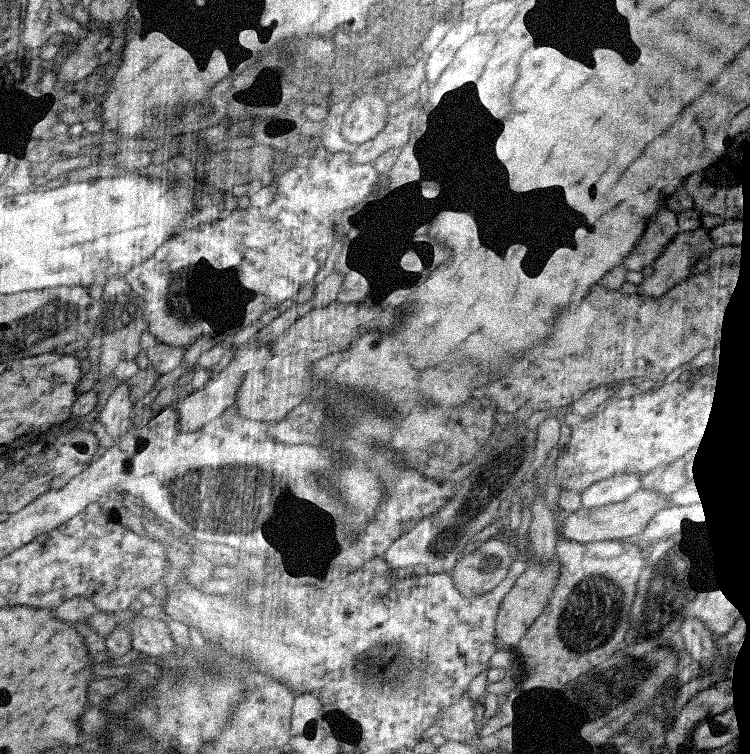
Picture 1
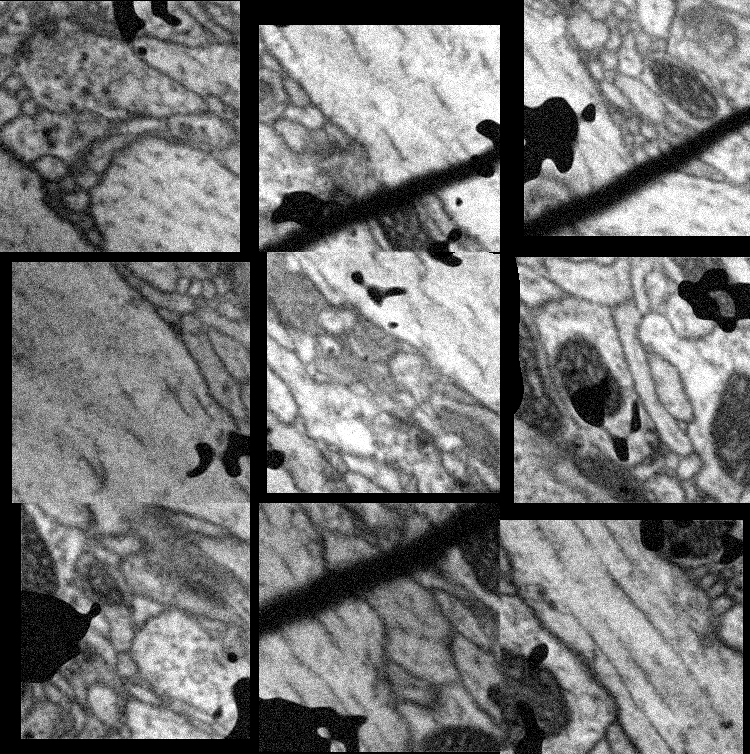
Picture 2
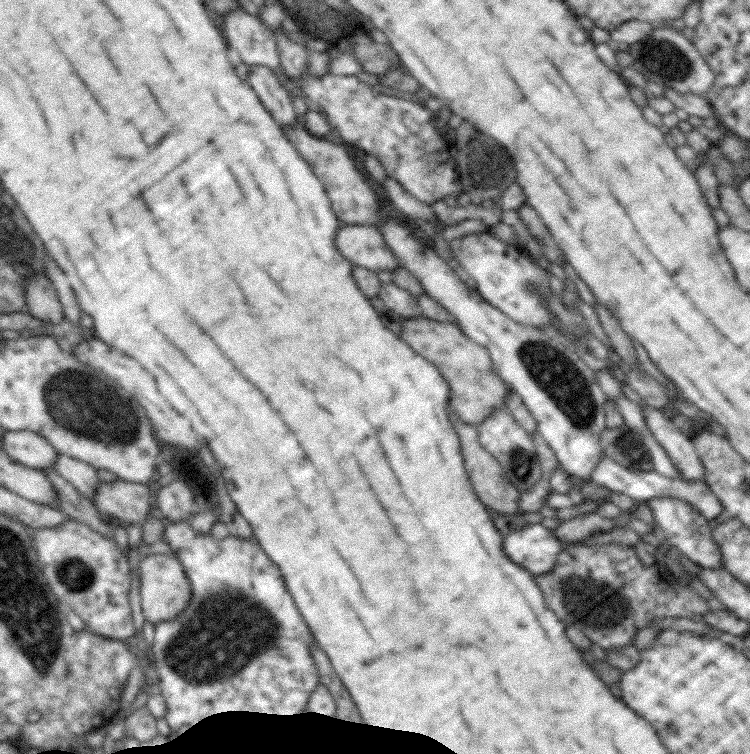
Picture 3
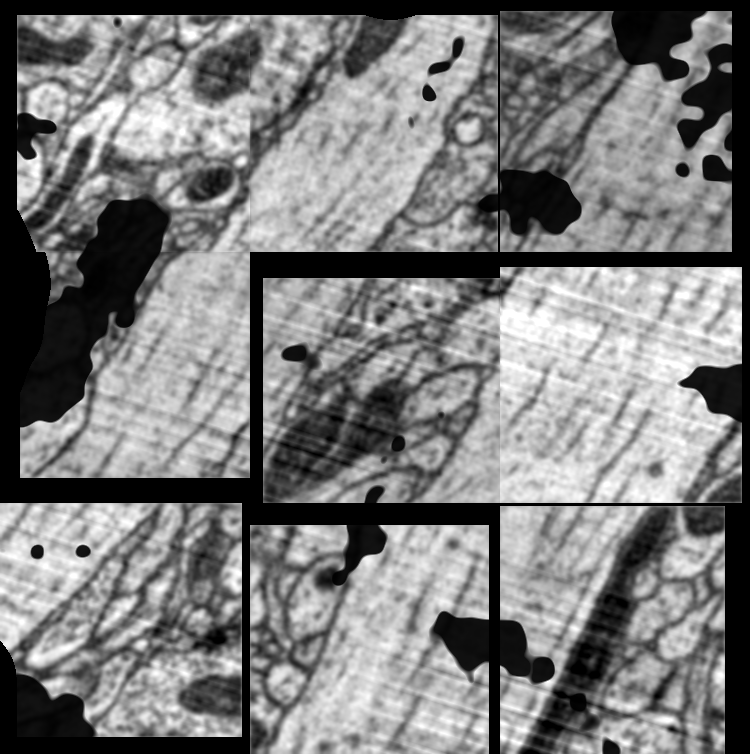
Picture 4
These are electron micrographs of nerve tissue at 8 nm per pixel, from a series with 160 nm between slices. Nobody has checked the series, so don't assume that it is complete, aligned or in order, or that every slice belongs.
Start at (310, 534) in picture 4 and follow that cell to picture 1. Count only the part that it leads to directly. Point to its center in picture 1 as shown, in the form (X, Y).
(278, 376)

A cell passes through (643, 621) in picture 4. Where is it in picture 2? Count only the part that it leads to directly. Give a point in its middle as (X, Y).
(609, 285)

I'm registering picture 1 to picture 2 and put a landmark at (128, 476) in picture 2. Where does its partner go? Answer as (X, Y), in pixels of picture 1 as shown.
(591, 154)

